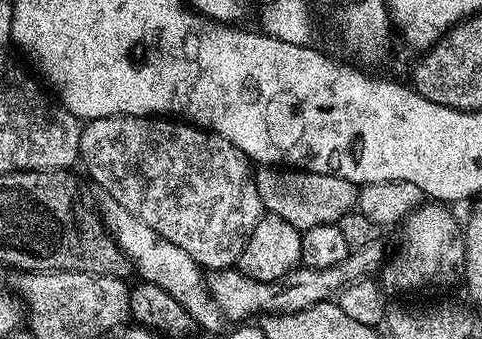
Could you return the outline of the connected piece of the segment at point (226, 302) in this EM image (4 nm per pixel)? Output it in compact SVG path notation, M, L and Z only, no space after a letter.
M384 239L371 242L359 250L351 250L339 266L329 266L327 270L315 270L298 266L288 272L283 278L268 284L255 278L247 278L236 267L215 268L204 273L205 287L213 300L214 306L226 321L249 322L252 316L283 316L295 314L299 310L307 310L316 304L328 304L347 286L360 280L376 277L386 263Z

